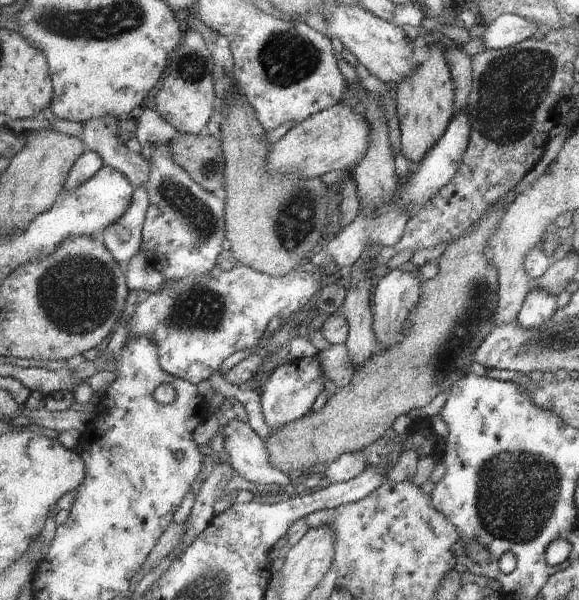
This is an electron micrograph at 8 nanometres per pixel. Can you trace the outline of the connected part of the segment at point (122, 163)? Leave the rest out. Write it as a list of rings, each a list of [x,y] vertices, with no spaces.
[[[114,117],[88,121],[84,124],[81,137],[89,150],[101,154],[106,167],[121,170],[136,188],[149,188],[151,172],[155,166],[154,156],[143,157],[119,142],[116,137],[118,121]]]

